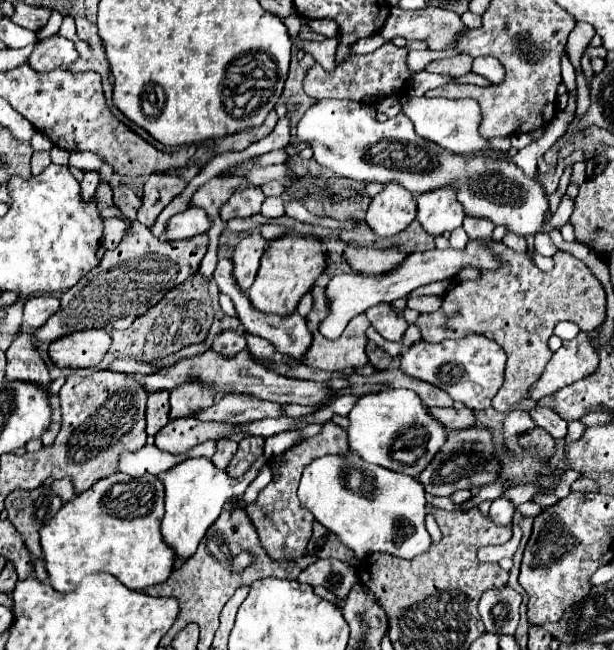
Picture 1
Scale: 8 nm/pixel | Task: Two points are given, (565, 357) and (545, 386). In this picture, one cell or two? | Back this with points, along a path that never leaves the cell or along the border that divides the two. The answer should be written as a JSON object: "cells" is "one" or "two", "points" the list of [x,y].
{"cells":"one","points":[[555,373]]}

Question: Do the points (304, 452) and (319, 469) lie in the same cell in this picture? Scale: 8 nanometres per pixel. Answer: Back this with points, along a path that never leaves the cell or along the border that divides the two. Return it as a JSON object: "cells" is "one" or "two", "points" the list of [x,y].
{"cells":"two","points":[[314,520],[313,514],[301,505],[298,496],[298,486],[305,467],[319,457],[330,454],[344,455],[350,452]]}

